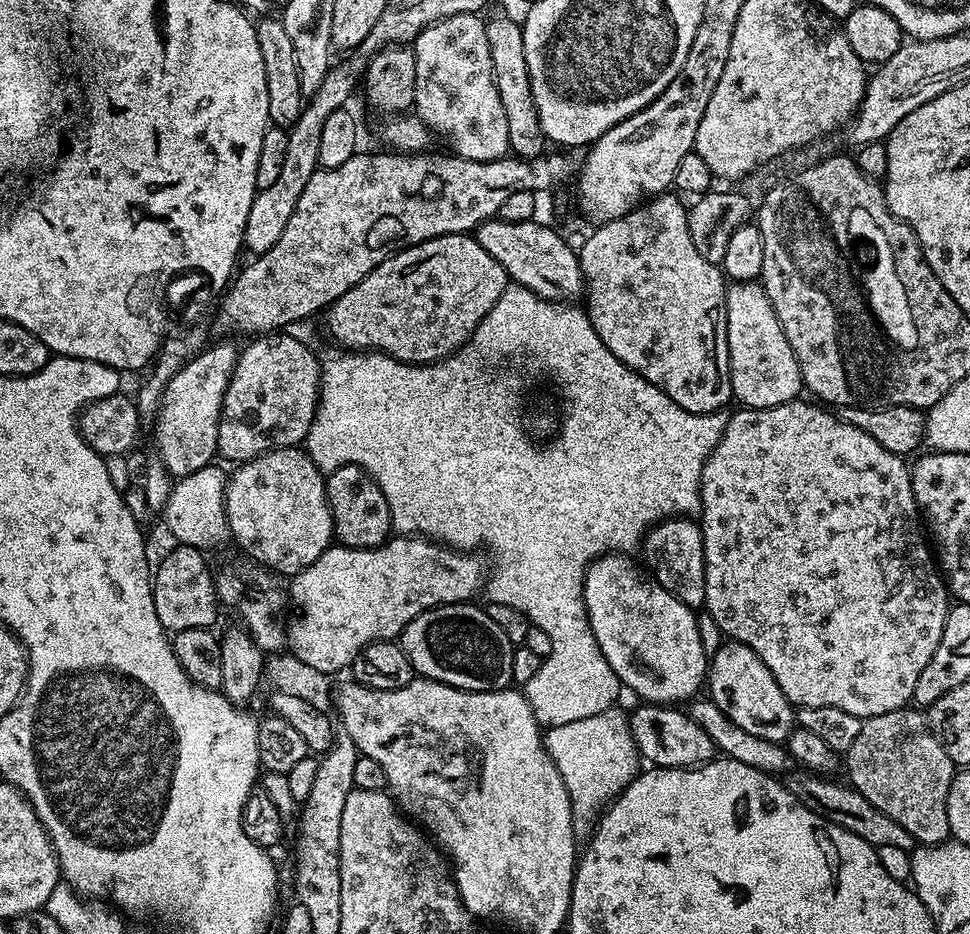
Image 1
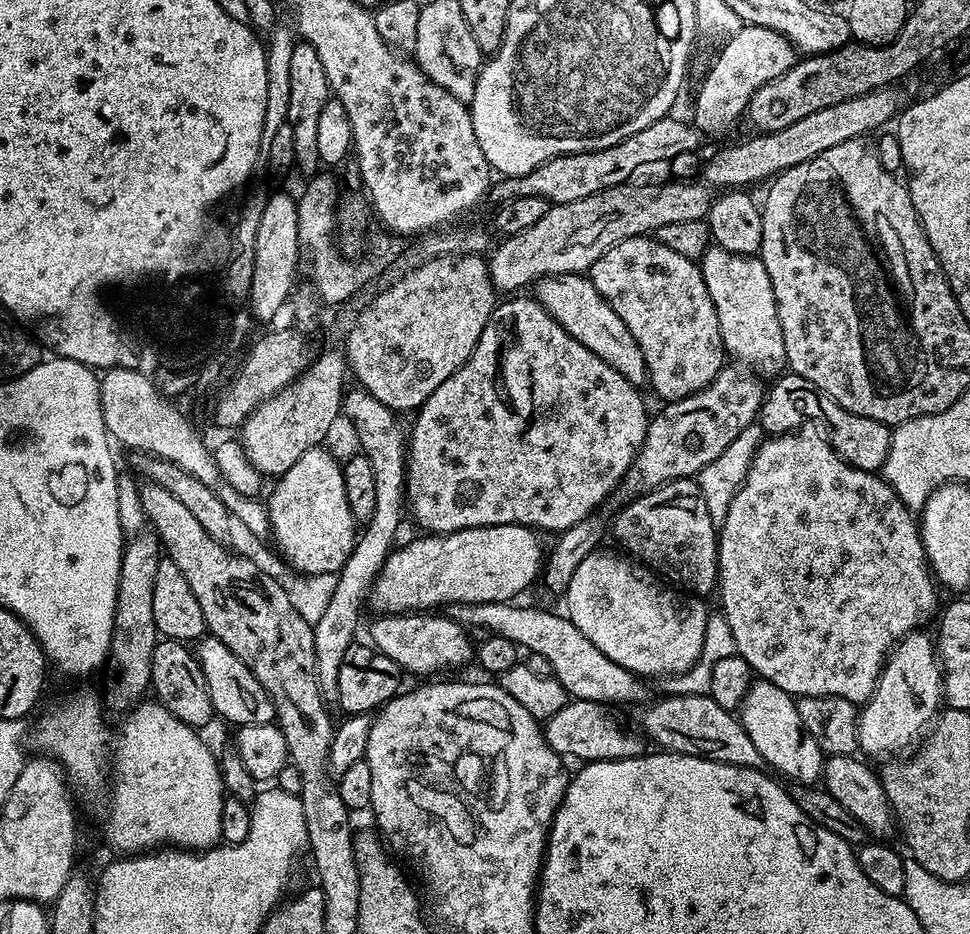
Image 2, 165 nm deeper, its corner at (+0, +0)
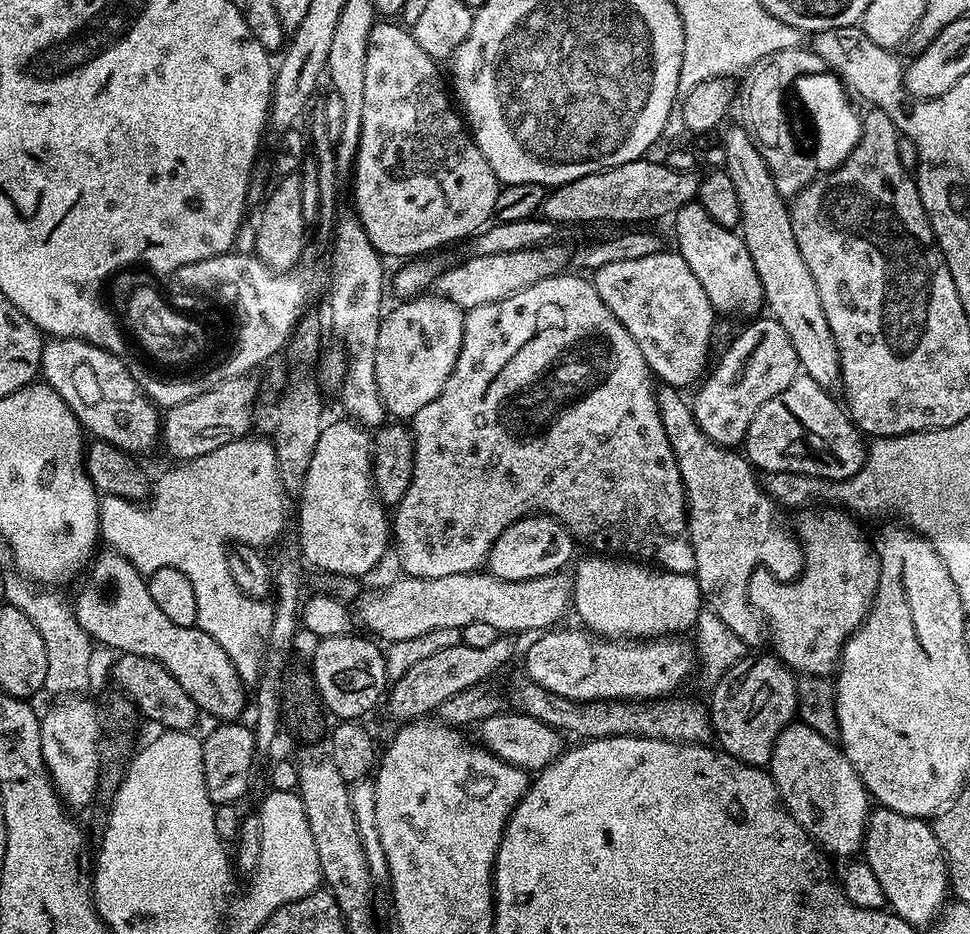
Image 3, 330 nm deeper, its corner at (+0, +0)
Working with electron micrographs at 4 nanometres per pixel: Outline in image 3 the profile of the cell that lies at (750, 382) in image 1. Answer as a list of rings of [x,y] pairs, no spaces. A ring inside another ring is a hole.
[[[698,202],[682,206],[674,214],[676,220],[675,251],[694,270],[694,278],[702,282],[702,290],[706,290],[706,298],[710,298],[713,309],[723,312],[756,312],[765,303],[762,282],[755,272],[750,251],[739,231],[723,228],[702,210]]]

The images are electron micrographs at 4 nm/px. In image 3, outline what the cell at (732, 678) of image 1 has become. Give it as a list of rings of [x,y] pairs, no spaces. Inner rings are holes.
[[[788,724],[774,742],[770,775],[780,791],[787,812],[808,831],[808,837],[825,853],[833,857],[836,855],[852,858],[861,851],[864,843],[864,825],[868,822],[870,811],[870,797],[854,766],[850,766],[843,751],[833,741],[822,738],[822,734],[814,734],[814,730],[810,730],[810,726],[805,724]]]

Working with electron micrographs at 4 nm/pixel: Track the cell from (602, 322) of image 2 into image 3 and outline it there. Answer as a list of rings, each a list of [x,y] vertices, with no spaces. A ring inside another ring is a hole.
[[[660,384],[655,389],[656,405],[660,411],[660,421],[666,430],[666,438],[670,442],[670,450],[676,459],[680,477],[684,483],[684,499],[688,513],[688,541],[694,550],[696,580],[700,583],[700,594],[703,603],[718,618],[726,622],[738,638],[747,646],[753,646],[760,640],[762,620],[748,603],[748,582],[758,568],[767,568],[778,580],[785,582],[795,580],[804,569],[804,555],[800,549],[800,541],[796,539],[793,529],[780,528],[776,521],[778,505],[764,491],[758,479],[757,469],[748,463],[739,451],[723,448],[716,444],[696,425],[691,403],[683,400],[681,389],[672,388],[669,384]]]

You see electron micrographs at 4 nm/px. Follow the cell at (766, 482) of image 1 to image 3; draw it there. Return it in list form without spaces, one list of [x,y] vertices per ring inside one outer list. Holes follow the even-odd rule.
[[[812,506],[797,516],[800,517],[794,523],[794,535],[800,541],[804,569],[795,580],[787,582],[776,579],[767,568],[756,569],[748,582],[748,603],[766,621],[767,631],[768,628],[772,631],[774,655],[787,668],[806,676],[828,676],[837,671],[840,649],[863,622],[870,607],[869,593],[864,593],[860,585],[860,571],[864,559],[870,556],[870,544],[864,541],[864,532],[856,525],[857,517],[843,507]]]

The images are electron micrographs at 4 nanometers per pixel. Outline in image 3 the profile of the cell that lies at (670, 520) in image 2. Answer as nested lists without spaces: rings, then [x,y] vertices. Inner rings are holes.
[[[557,274],[548,276],[544,280],[534,282],[534,286],[530,286],[521,292],[516,292],[510,298],[500,300],[499,302],[490,302],[486,306],[474,306],[465,311],[464,337],[462,338],[462,350],[458,354],[458,362],[446,382],[442,394],[438,394],[438,398],[434,398],[434,402],[430,402],[430,406],[422,406],[422,410],[418,410],[418,414],[412,417],[410,421],[412,441],[416,443],[416,449],[414,450],[414,474],[412,475],[412,481],[410,482],[410,487],[406,490],[406,494],[402,494],[399,504],[395,505],[394,515],[390,520],[390,532],[394,537],[394,552],[396,548],[396,556],[400,559],[401,573],[403,573],[404,576],[446,578],[446,574],[475,572],[487,561],[488,551],[492,549],[498,537],[502,535],[515,520],[522,520],[525,516],[533,514],[543,514],[559,520],[560,523],[564,525],[565,530],[572,535],[573,541],[580,543],[581,540],[581,542],[588,547],[588,550],[591,550],[593,553],[623,554],[625,557],[631,558],[637,562],[647,562],[649,565],[662,568],[665,572],[673,572],[674,574],[695,573],[696,563],[694,562],[694,550],[692,549],[692,544],[688,541],[688,513],[684,499],[684,483],[680,477],[680,471],[676,465],[674,454],[670,450],[670,442],[666,438],[666,430],[660,421],[660,411],[656,405],[656,393],[654,391],[654,377],[648,370],[646,358],[642,358],[642,350],[638,350],[638,342],[634,342],[634,338],[630,338],[626,326],[622,326],[622,322],[618,322],[618,318],[614,318],[614,314],[610,314],[606,302],[602,302],[602,298],[598,298],[598,290],[592,285],[591,279],[584,274],[572,274],[576,276],[564,275],[565,274]]]

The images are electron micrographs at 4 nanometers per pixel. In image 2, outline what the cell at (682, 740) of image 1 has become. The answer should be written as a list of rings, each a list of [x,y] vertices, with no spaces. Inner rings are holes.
[[[569,699],[568,704],[562,706],[562,710],[558,710],[558,714],[543,721],[546,742],[560,757],[573,756],[574,759],[580,760],[579,762],[625,760],[631,756],[645,755],[645,741],[639,735],[636,737],[630,729],[623,728],[619,718],[612,712],[615,711],[606,704]]]

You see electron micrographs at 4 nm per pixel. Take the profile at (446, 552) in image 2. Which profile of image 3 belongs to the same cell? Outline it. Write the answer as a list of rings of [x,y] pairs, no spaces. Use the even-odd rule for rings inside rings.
[[[543,514],[525,516],[522,520],[515,520],[507,530],[494,542],[494,546],[488,551],[486,568],[491,575],[499,580],[529,580],[530,578],[542,578],[552,572],[559,572],[564,564],[572,556],[574,541],[572,535],[565,530],[559,520]]]

